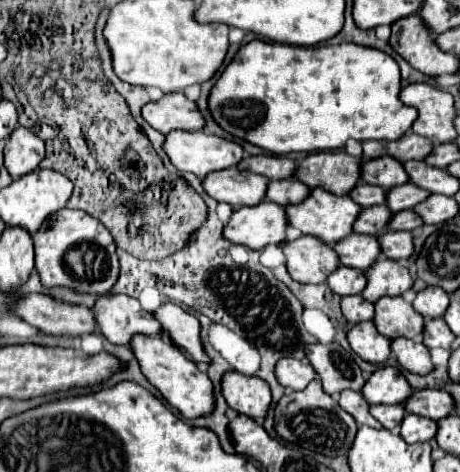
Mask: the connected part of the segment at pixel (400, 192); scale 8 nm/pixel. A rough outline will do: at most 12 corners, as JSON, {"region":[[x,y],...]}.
{"region":[[412,182],[388,192],[388,208],[410,210],[430,196]]}

